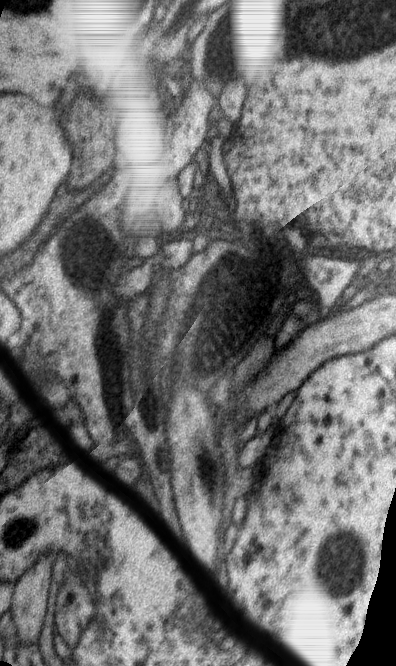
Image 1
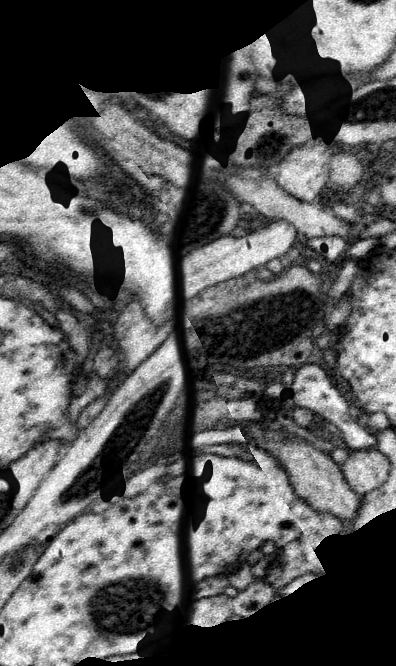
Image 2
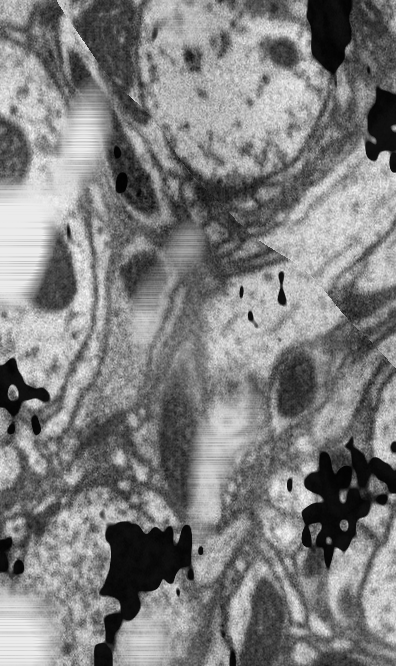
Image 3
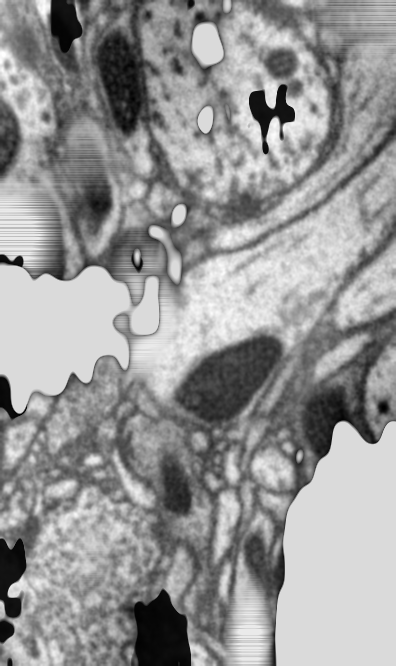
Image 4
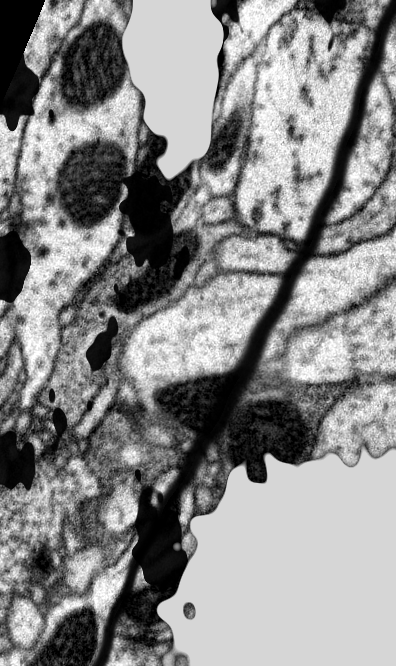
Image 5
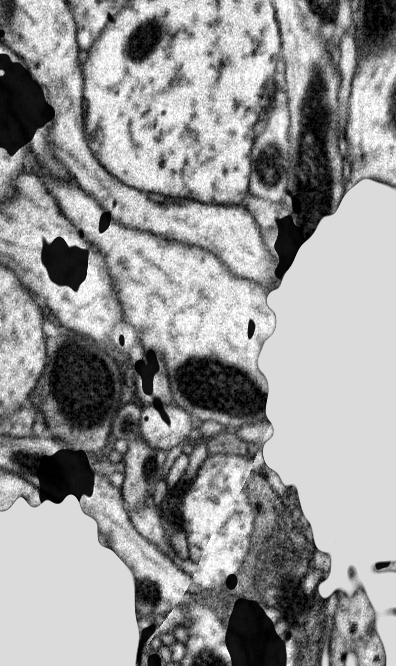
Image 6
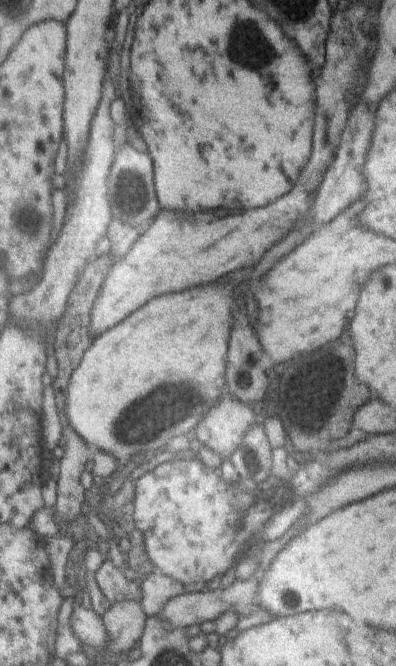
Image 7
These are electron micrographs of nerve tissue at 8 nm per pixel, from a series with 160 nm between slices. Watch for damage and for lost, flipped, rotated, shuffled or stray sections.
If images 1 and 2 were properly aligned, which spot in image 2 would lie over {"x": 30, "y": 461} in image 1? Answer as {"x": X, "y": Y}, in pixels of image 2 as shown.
{"x": 6, "y": 296}

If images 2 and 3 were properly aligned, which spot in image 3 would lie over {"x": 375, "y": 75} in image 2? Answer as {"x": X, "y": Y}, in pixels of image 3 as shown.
{"x": 376, "y": 609}

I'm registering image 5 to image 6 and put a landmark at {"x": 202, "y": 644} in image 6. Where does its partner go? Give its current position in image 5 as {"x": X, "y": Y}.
{"x": 89, "y": 611}

